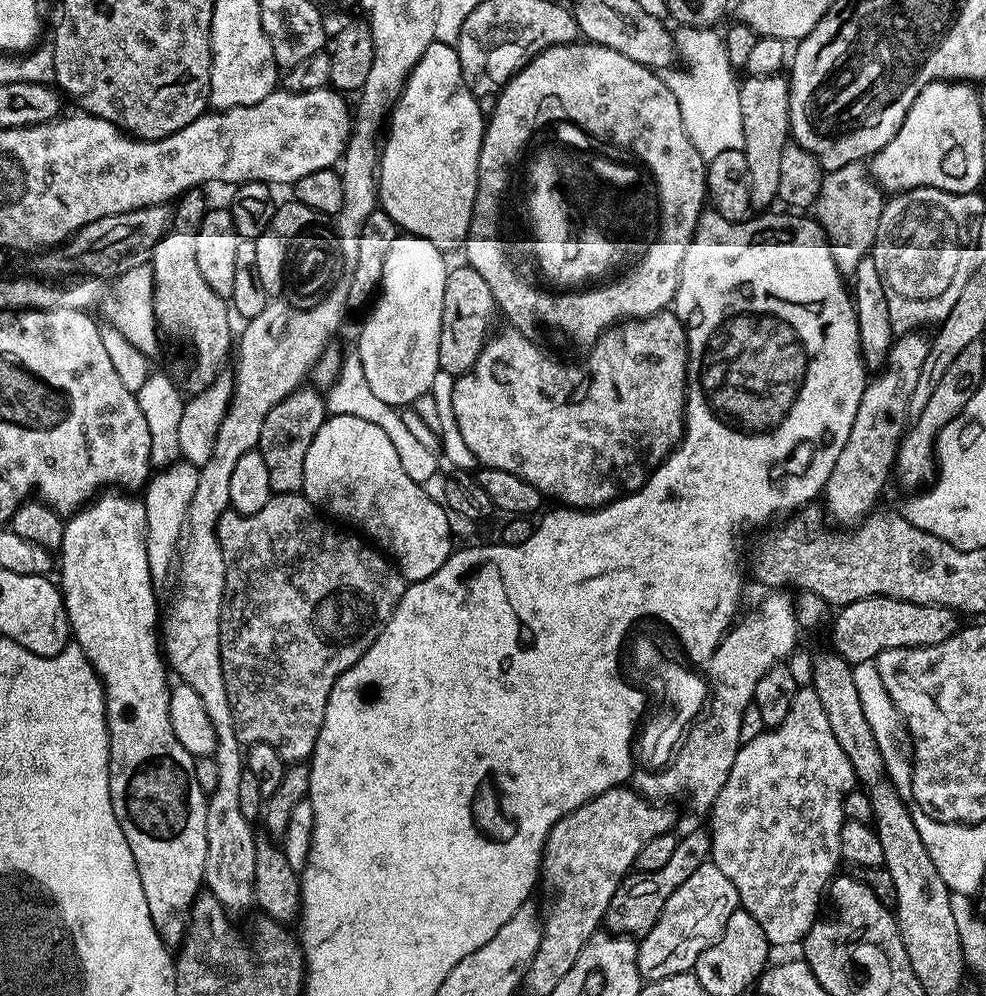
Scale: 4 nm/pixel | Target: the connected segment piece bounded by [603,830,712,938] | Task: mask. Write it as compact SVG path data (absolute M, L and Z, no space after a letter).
M707 831L688 832L684 837L681 835L676 841L670 862L666 862L662 870L625 876L618 890L614 890L614 898L610 898L610 906L606 906L603 927L613 934L631 934L636 938L646 935L654 922L658 922L666 906L666 898L670 898L670 894L674 894L674 890L682 886L682 882L686 882L686 878L690 878L698 866L709 863L711 855L712 838Z

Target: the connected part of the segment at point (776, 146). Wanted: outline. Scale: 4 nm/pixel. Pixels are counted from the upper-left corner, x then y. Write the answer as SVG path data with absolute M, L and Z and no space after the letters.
M783 75L748 76L740 84L738 103L742 105L740 129L744 135L743 154L750 182L750 202L756 210L768 210L778 200L778 177L782 150L790 143L788 127L788 80Z

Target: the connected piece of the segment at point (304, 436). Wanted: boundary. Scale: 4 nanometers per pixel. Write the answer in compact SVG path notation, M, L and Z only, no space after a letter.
M312 386L297 388L286 398L282 398L282 402L278 402L278 406L270 410L270 414L266 414L266 422L262 422L258 451L266 462L273 493L303 493L306 450L310 450L310 442L314 442L316 435L325 427L324 416L328 415L325 397Z

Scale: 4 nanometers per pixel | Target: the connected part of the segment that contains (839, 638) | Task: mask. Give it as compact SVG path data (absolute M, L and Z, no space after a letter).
M871 596L858 602L850 602L839 609L831 621L831 651L850 665L875 661L886 650L895 648L921 648L946 642L962 627L961 617L953 608L943 608L935 604L915 604L909 600L895 600L889 596Z

